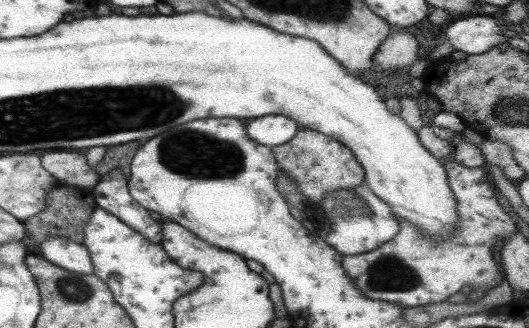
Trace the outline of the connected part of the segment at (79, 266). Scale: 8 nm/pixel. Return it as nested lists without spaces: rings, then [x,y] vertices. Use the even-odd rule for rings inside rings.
[[[44,238],[39,249],[42,258],[54,267],[70,273],[93,274],[89,252],[80,243],[66,238]]]

